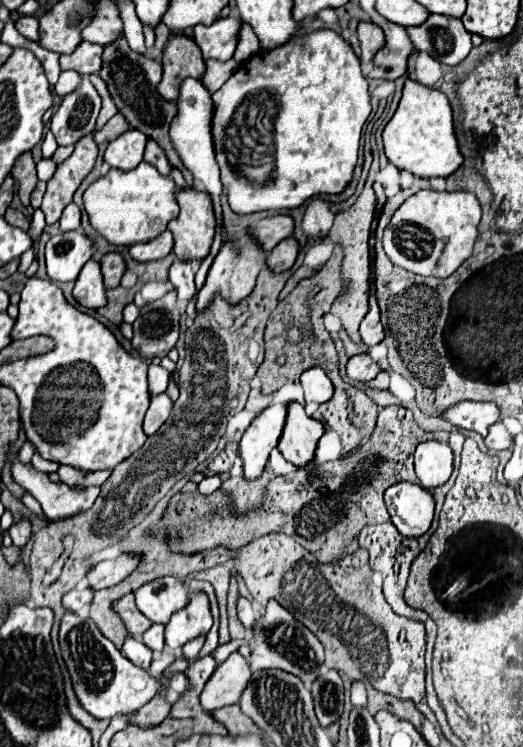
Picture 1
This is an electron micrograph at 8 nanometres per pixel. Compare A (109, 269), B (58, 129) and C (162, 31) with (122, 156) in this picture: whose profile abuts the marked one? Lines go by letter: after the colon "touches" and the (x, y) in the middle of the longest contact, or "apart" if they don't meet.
A: apart
B: apart
C: apart

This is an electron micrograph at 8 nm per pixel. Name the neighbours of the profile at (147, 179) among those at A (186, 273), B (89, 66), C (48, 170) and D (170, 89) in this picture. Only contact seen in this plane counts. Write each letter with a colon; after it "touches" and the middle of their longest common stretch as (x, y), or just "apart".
A: apart
B: apart
C: apart
D: apart

